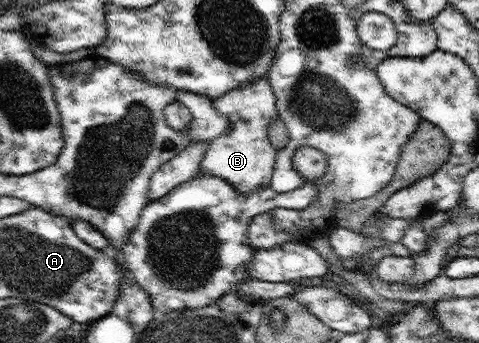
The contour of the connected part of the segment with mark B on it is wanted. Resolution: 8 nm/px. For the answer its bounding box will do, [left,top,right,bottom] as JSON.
[198,76,277,194]

